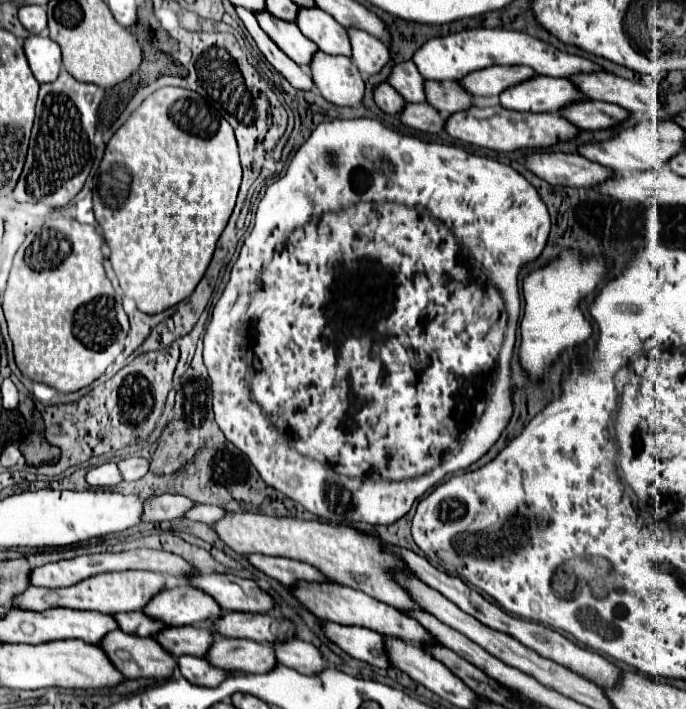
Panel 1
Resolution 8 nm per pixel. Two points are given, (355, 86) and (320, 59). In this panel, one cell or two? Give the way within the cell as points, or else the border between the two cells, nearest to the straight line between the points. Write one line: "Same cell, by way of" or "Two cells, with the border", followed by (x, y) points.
Same cell, by way of (342, 89)

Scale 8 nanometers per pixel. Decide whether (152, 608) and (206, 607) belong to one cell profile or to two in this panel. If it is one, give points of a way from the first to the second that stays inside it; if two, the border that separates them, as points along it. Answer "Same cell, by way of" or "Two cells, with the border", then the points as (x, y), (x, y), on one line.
Same cell, by way of (179, 607)

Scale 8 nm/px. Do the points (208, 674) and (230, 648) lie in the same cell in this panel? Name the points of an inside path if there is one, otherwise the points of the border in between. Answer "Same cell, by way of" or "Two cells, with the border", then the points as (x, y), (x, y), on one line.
Two cells, with the border (205, 658), (208, 659), (213, 665), (215, 665), (215, 667), (227, 671), (241, 670), (248, 674)

